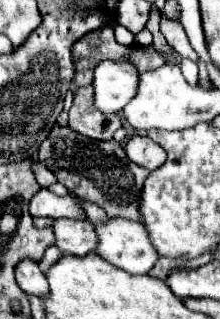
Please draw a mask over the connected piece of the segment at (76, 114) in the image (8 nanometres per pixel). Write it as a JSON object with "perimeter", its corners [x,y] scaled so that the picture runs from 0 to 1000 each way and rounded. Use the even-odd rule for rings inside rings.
{"perimeter":[[[423,270],[332,282],[332,332],[314,345],[323,408],[423,439],[505,439],[550,389],[541,357],[477,357],[423,332]]]}

